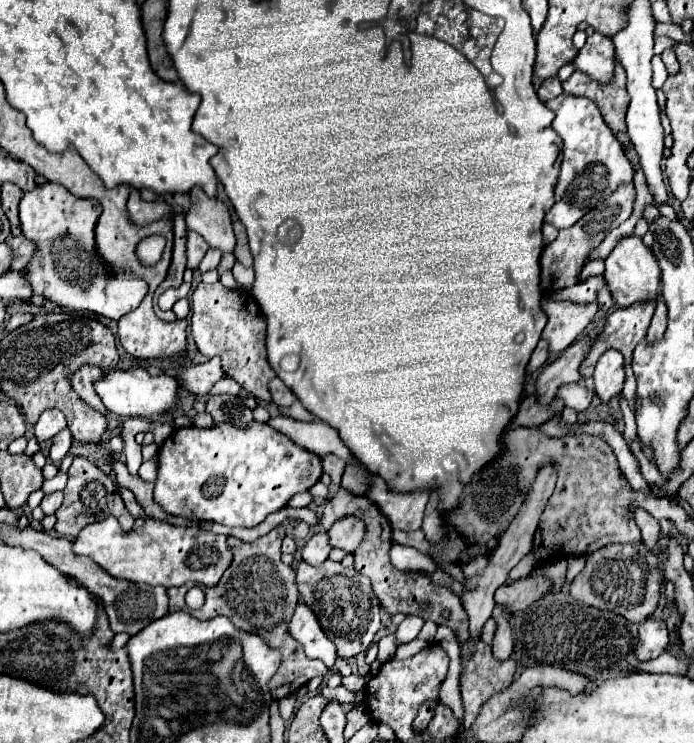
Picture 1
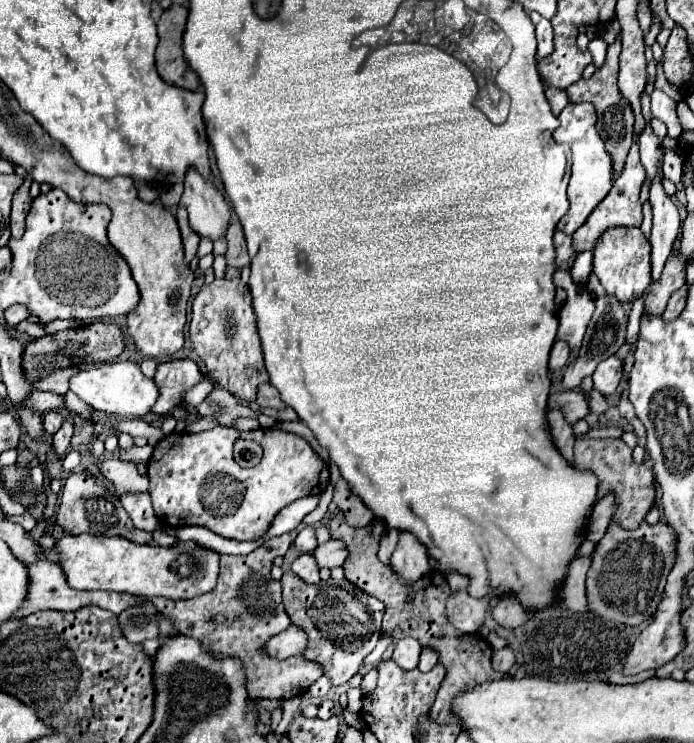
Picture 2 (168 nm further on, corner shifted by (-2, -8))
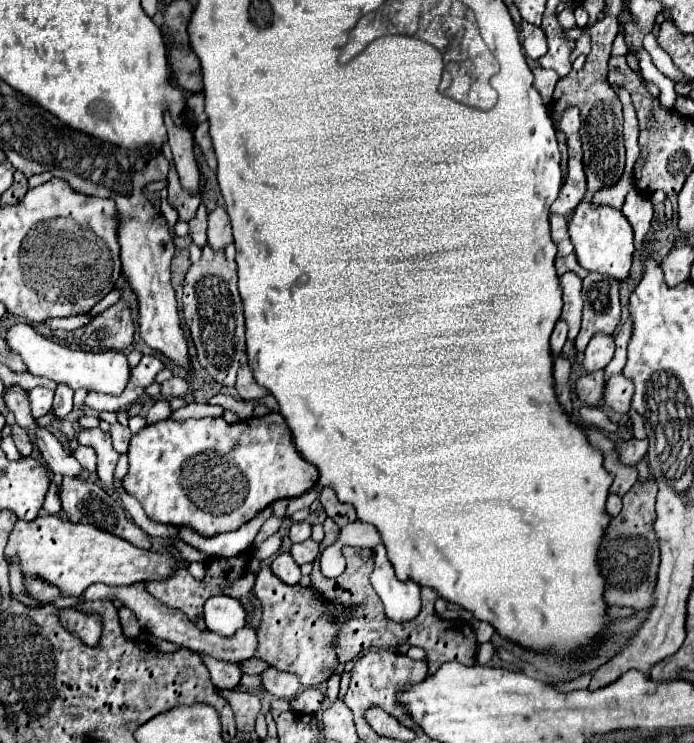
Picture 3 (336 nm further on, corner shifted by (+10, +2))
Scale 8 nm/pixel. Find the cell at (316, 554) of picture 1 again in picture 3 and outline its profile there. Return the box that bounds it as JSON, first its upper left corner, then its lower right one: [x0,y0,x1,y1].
[270,552,302,584]

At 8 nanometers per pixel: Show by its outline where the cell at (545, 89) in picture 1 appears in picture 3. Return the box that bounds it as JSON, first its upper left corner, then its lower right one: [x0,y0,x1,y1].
[532,66,560,104]

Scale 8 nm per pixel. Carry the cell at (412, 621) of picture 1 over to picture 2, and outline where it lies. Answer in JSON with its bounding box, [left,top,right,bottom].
[392,638,420,668]

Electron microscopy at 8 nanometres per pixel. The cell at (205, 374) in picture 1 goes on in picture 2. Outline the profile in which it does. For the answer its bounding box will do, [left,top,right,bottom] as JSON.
[152,360,204,416]

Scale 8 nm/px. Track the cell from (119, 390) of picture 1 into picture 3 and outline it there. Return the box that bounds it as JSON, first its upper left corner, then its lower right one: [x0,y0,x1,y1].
[6,322,130,396]

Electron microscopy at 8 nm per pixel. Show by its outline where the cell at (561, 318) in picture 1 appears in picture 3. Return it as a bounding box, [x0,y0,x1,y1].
[560,272,582,344]

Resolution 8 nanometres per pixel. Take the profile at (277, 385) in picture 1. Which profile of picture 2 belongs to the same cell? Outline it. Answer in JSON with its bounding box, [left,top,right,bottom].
[256,384,286,410]

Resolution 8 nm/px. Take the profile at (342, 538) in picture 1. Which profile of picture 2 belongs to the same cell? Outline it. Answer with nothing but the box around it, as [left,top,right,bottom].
[312,540,348,568]

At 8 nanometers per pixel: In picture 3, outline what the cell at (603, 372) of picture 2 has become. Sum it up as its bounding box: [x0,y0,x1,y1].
[584,334,614,372]

